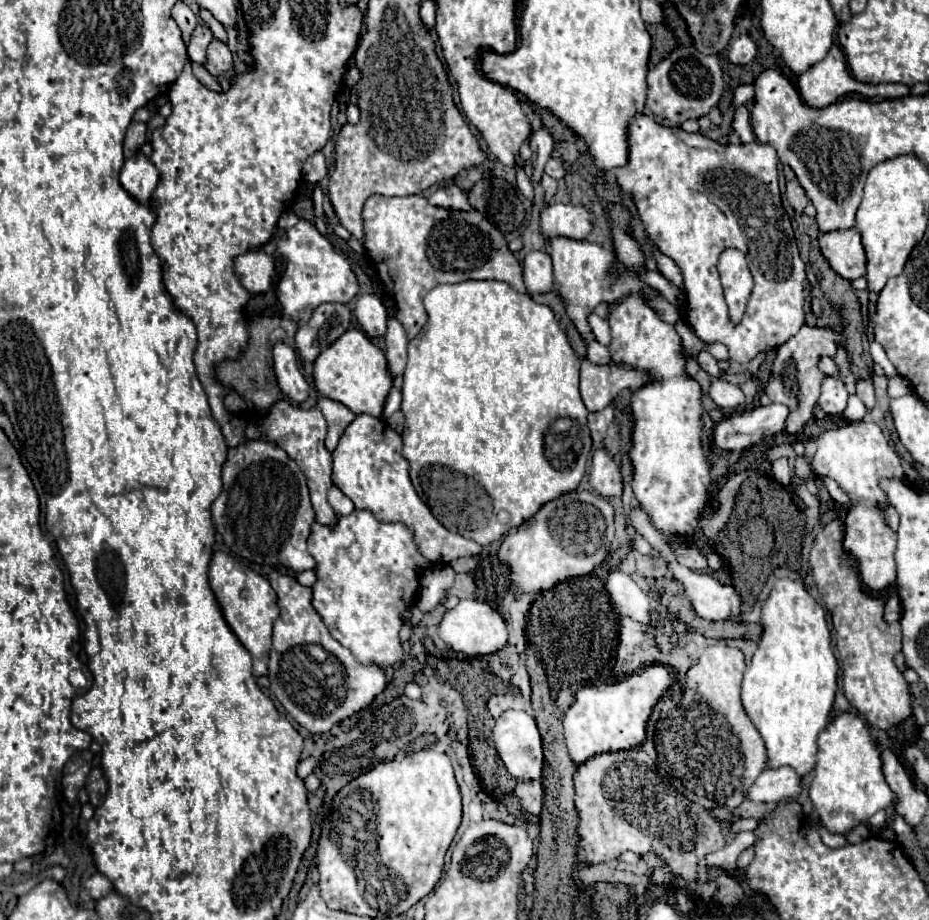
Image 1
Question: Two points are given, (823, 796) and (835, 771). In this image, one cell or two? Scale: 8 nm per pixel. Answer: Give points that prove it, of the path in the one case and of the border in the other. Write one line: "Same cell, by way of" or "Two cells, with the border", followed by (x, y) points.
Same cell, by way of (833, 784)

